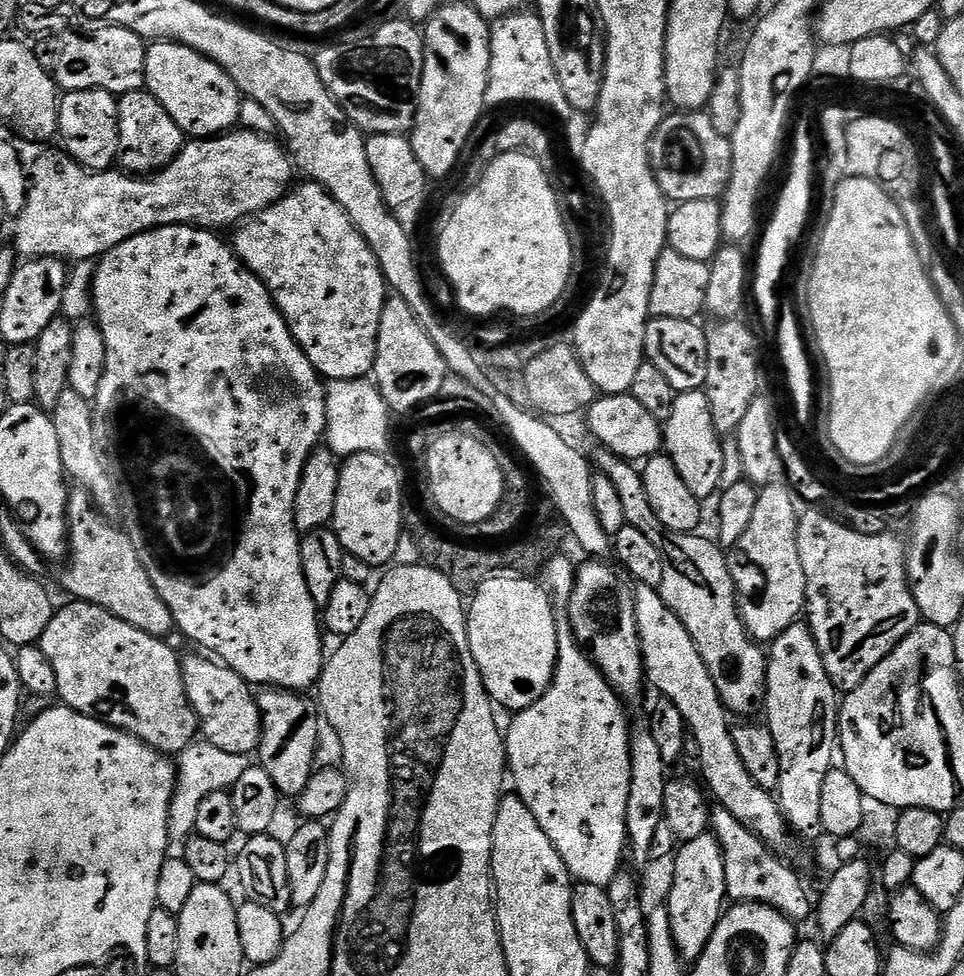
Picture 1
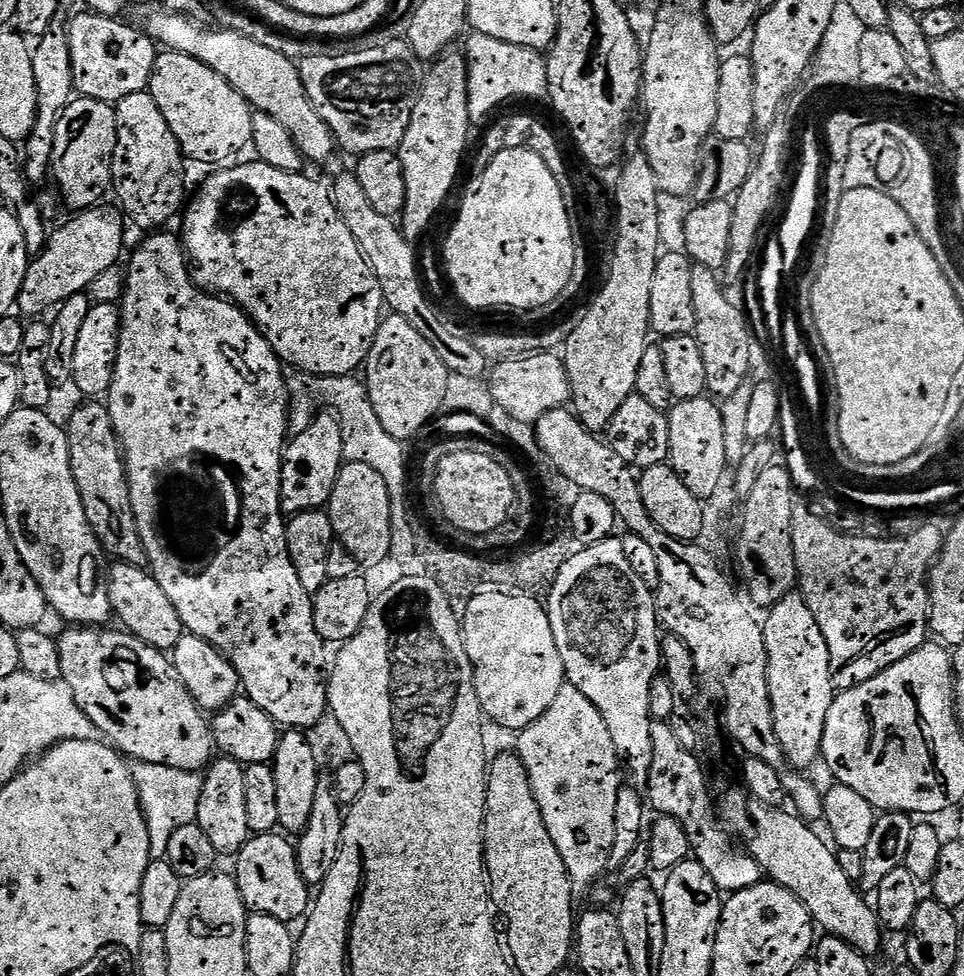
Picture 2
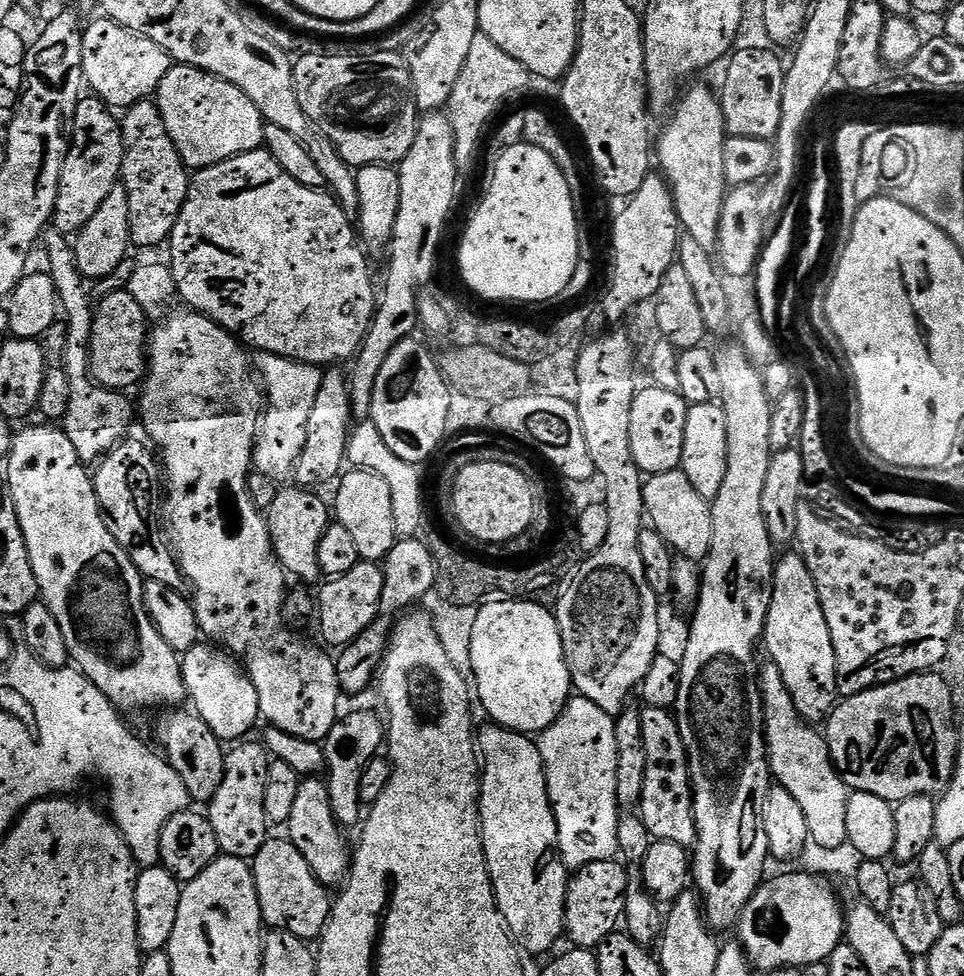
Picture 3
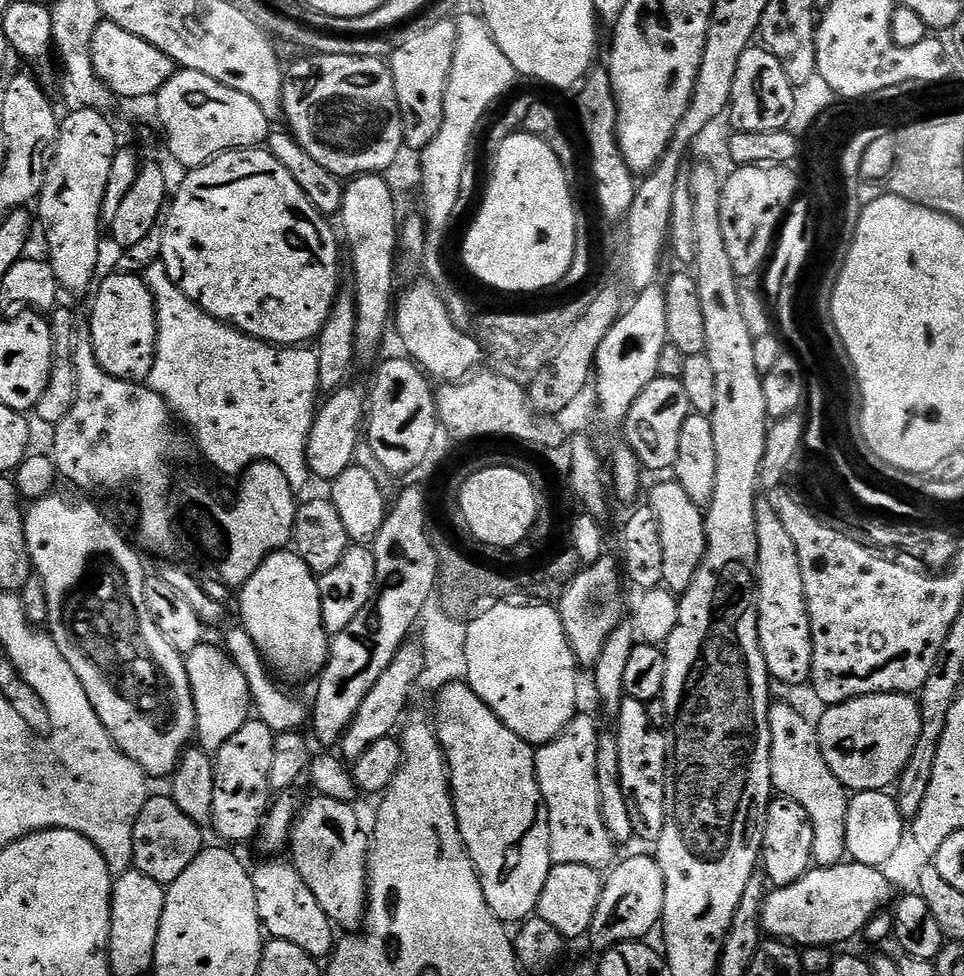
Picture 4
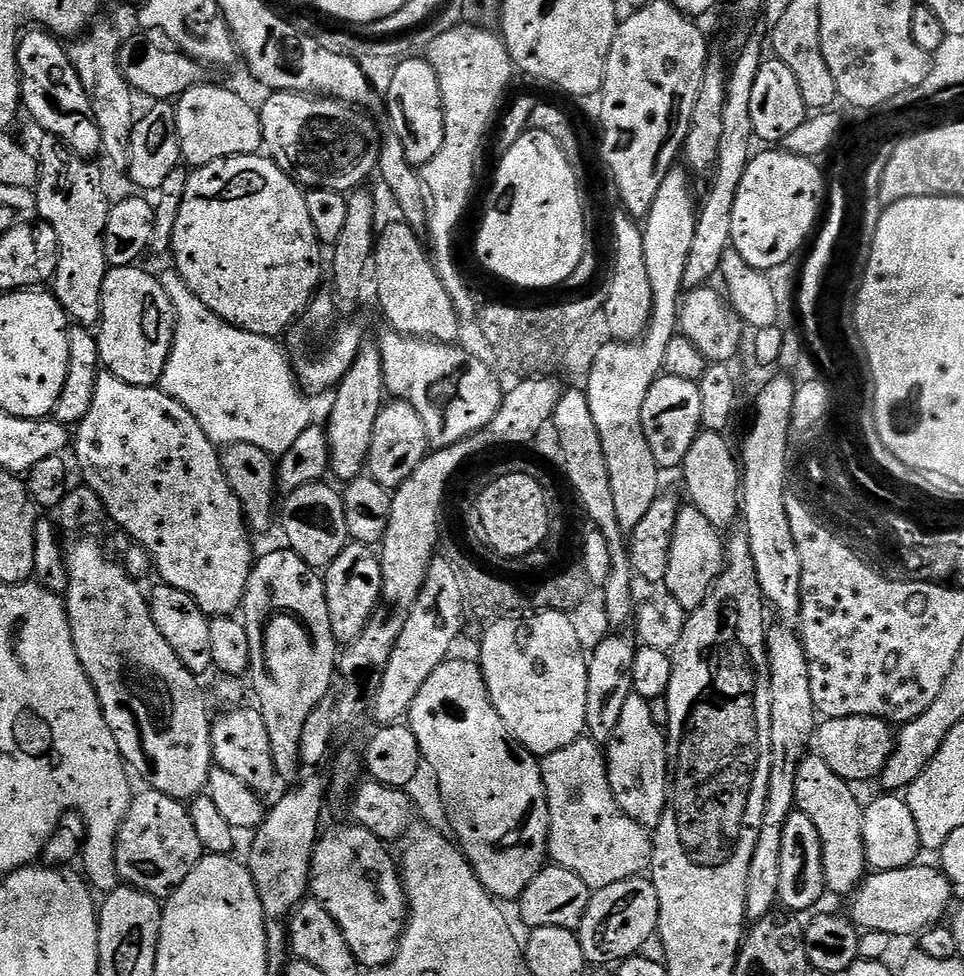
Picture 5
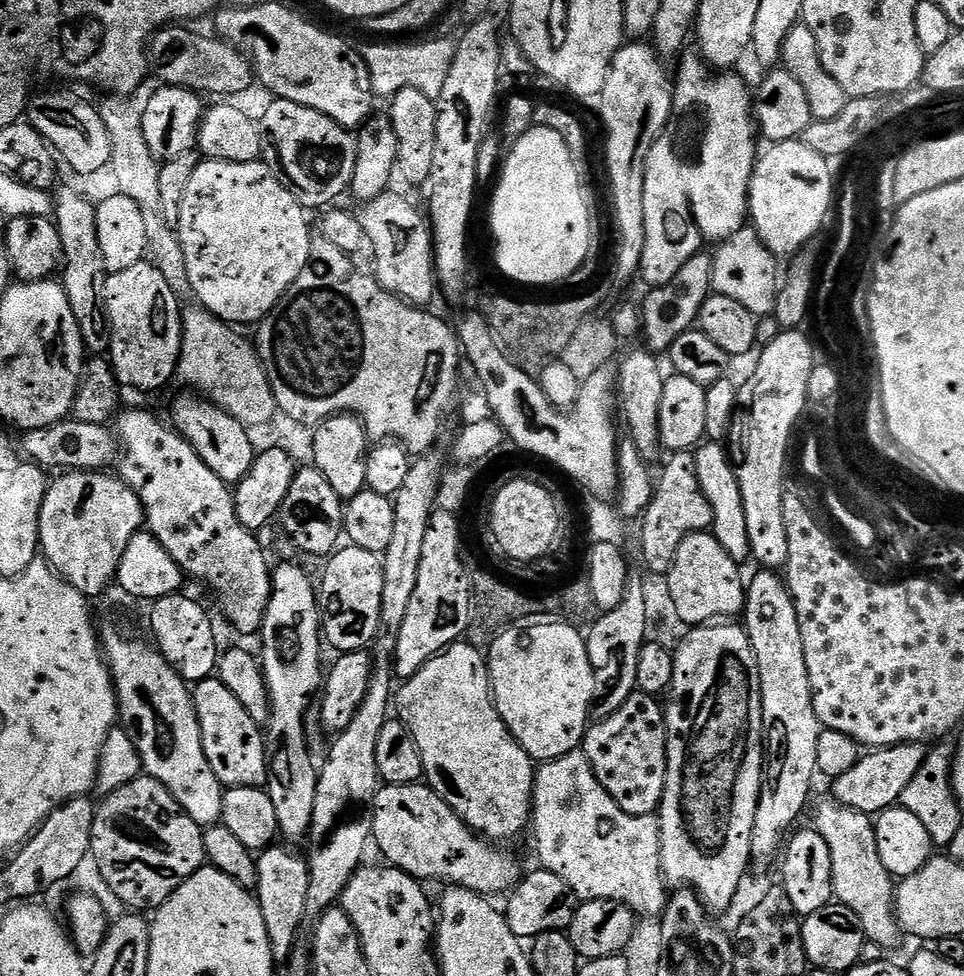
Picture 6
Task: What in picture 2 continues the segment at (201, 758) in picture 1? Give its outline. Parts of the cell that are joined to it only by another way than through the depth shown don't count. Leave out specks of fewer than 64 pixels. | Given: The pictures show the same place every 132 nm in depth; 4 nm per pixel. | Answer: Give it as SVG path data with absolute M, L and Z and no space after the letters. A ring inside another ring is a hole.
M137 763L132 769L136 789L140 792L140 805L148 820L148 833L153 853L167 853L174 830L196 823L198 802L202 798L204 778L201 773L174 770L170 766Z

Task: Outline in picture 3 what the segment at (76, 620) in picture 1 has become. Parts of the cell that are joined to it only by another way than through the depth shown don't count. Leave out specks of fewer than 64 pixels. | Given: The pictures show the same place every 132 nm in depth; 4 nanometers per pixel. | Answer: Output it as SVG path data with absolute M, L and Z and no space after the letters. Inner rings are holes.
M168 710L156 724L156 736L160 739L159 747L168 765L176 771L178 778L186 786L193 801L207 802L214 798L224 773L225 745L210 730L210 726L195 711Z

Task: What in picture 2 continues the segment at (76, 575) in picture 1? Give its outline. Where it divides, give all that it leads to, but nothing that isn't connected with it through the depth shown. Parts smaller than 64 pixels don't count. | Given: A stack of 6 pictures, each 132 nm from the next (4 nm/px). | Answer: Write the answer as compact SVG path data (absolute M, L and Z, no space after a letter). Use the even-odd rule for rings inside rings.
M123 562L113 565L110 568L108 593L112 598L115 619L120 619L124 623L121 625L142 642L154 646L159 652L171 653L186 633L182 618L178 618L178 610L174 610L174 602L166 598L166 590L162 590L151 571Z

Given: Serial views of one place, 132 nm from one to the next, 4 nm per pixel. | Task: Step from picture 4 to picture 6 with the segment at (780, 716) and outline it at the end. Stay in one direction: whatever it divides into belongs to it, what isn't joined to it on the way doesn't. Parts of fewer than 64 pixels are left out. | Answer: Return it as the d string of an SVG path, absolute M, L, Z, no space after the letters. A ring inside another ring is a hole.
M827 799L816 808L814 827L818 834L822 834L822 838L826 838L826 847L830 849L835 899L854 912L861 923L865 941L872 941L888 950L900 940L902 933L896 920L894 878L886 870L886 866L882 866L873 817L867 812L837 804L835 799Z

